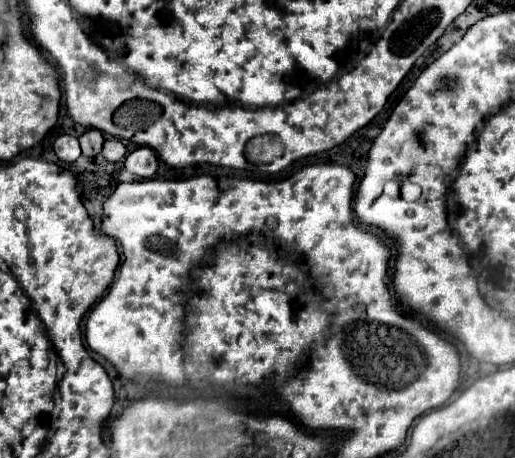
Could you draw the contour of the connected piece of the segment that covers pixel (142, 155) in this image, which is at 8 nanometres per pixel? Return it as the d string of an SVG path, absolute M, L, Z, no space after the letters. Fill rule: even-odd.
M138 146L134 152L126 156L124 166L128 172L140 178L153 178L158 170L159 162L156 153L152 152L148 146Z

